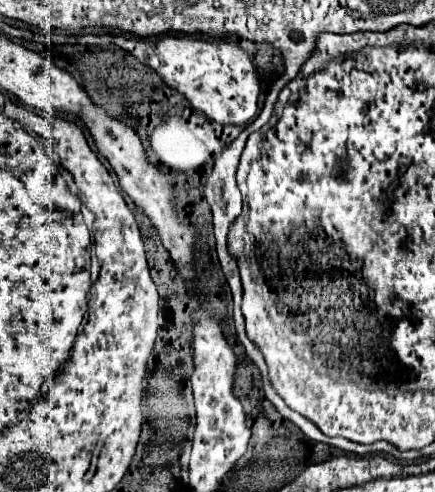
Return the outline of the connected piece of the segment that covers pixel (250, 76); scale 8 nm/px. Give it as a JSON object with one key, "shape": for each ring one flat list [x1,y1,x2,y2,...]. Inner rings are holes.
{"shape":[[86,34,74,36,78,44,94,44,106,46,116,44,130,54,134,54,140,62,150,64,162,80,184,94,190,104,204,112,208,118,220,124,246,124,256,118,258,114,258,96,260,96,260,72,254,66,252,58,248,58,246,50,238,42,224,42,224,40,198,40,192,36,176,36,164,34,158,40,144,40,144,38,126,38,126,36,112,36,112,34]]}

